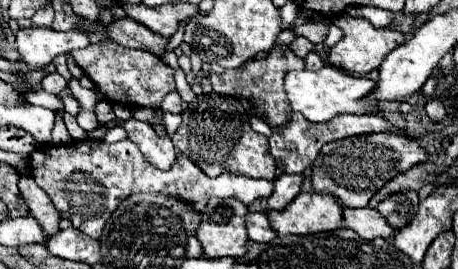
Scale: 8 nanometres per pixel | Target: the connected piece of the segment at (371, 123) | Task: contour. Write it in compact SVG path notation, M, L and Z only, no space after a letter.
M291 113L291 119L287 125L273 129L273 135L269 137L269 153L283 161L285 165L285 173L305 173L311 163L317 159L321 147L325 143L337 141L337 139L345 139L345 137L353 137L353 135L365 135L365 133L381 133L381 131L389 131L391 123L381 117L379 113L367 113L367 115L337 115L331 121L325 123L311 123L305 117L301 117L299 113Z

